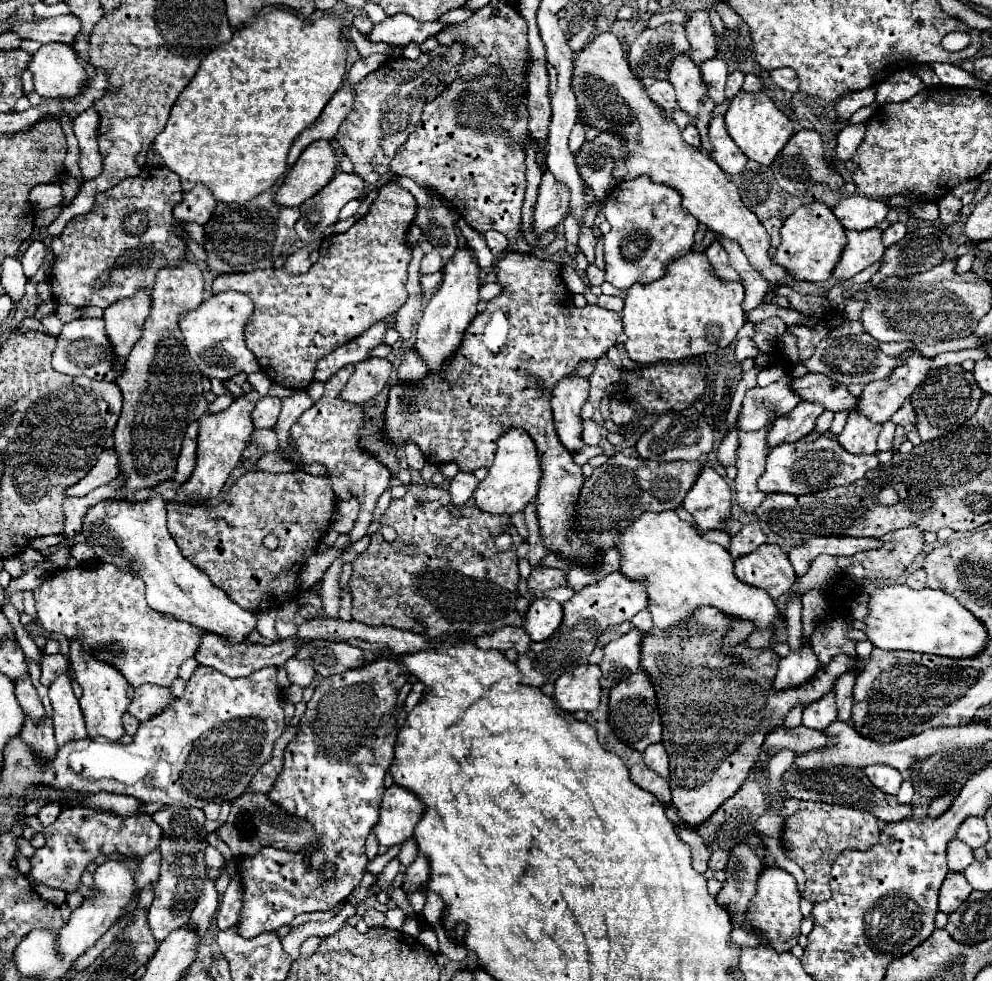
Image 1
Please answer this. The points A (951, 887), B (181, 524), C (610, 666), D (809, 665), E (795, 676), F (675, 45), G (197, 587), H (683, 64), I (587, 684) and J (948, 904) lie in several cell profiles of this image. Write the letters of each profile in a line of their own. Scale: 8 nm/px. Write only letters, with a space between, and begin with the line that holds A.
A J
B
C
D E
F
G
H
I

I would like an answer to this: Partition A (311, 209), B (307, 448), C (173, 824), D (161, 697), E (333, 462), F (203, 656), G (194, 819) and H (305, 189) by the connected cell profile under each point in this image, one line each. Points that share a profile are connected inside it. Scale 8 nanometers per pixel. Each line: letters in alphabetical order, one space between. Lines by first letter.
A
B E
C G
D
F
H

